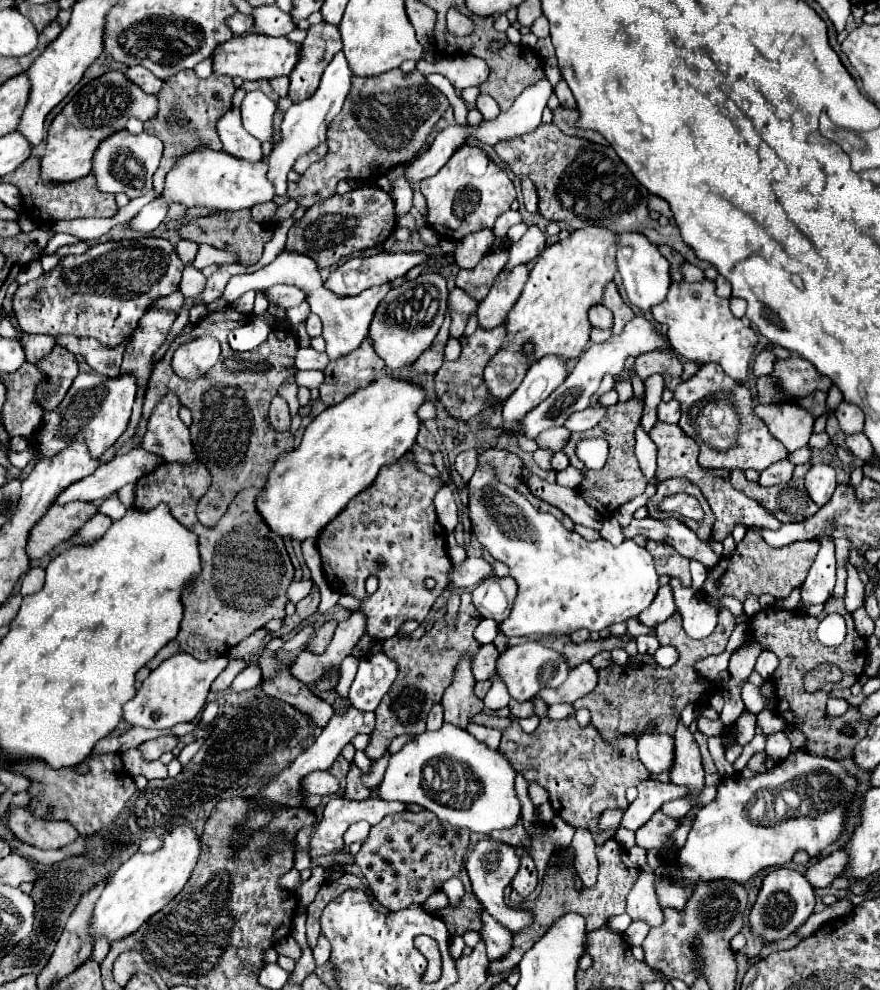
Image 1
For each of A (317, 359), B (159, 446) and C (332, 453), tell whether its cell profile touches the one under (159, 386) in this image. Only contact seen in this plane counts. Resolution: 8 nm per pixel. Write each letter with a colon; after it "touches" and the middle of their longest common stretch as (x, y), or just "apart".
A: touches (294, 359)
B: touches (160, 398)
C: touches (273, 465)

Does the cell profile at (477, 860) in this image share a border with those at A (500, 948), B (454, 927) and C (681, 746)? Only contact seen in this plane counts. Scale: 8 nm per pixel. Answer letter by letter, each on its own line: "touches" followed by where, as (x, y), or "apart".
A: touches (497, 920)
B: touches (477, 899)
C: apart

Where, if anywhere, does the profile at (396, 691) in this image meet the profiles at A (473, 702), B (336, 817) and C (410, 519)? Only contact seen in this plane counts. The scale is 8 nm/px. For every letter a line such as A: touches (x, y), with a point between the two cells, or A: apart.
A: touches (453, 673)
B: apart
C: touches (387, 638)

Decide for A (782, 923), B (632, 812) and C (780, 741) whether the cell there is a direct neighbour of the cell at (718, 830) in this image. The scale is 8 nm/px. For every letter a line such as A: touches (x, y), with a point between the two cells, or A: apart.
A: touches (771, 867)
B: apart
C: touches (785, 758)

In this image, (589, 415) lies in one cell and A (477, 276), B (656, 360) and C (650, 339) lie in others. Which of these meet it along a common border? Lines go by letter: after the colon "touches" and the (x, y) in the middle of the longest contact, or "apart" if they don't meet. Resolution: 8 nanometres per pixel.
A: apart
B: apart
C: touches (573, 413)

